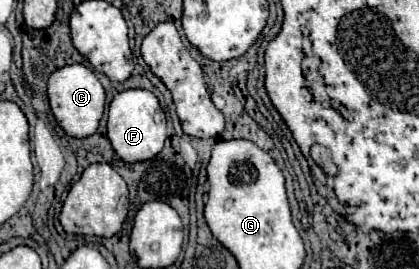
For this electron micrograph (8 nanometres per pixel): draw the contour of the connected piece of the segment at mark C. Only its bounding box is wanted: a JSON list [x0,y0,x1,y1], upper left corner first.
[48,63,106,137]

